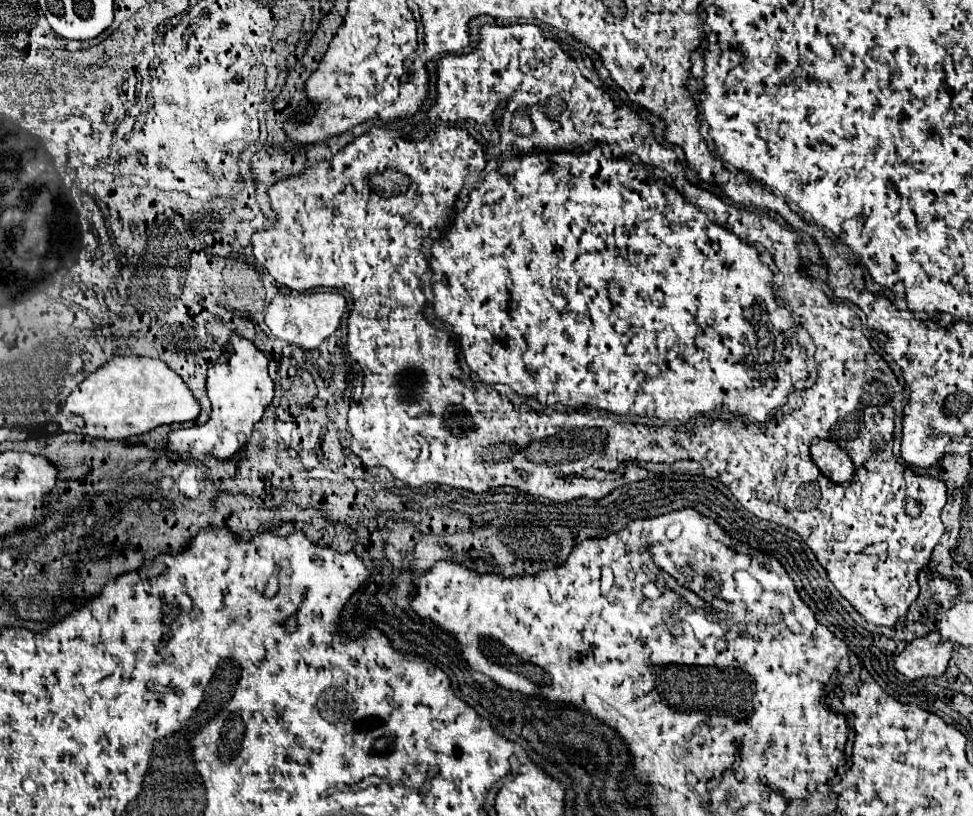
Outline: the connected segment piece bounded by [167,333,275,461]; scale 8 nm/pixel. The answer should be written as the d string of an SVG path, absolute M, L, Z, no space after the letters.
M233 333L231 341L227 343L227 347L223 347L223 353L209 367L207 373L207 393L213 405L211 419L199 427L171 431L167 441L171 453L183 457L185 455L199 457L203 453L213 453L219 461L227 461L233 453L237 453L241 449L239 435L243 435L245 443L255 423L263 417L267 405L273 401L275 383L267 373L267 363L269 363L267 355L261 349L257 349L253 341L239 337L239 333Z

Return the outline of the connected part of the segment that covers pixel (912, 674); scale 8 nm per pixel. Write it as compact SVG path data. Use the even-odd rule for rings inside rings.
M933 631L925 637L913 639L895 659L895 669L909 679L921 677L939 677L945 673L951 659L953 643L941 641Z

